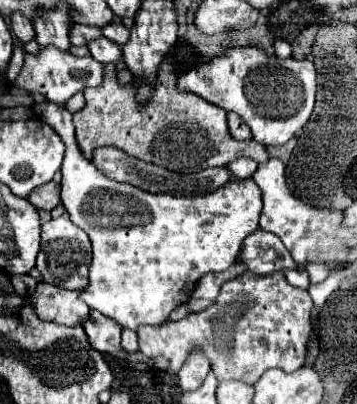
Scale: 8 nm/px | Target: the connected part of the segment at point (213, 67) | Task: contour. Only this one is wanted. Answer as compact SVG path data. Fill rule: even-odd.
M236 46L210 62L184 72L178 80L178 88L190 90L228 112L242 112L242 118L250 124L256 142L264 146L280 146L304 128L312 114L316 98L316 70L310 60L282 60L256 46ZM252 112L272 112L272 116Z

